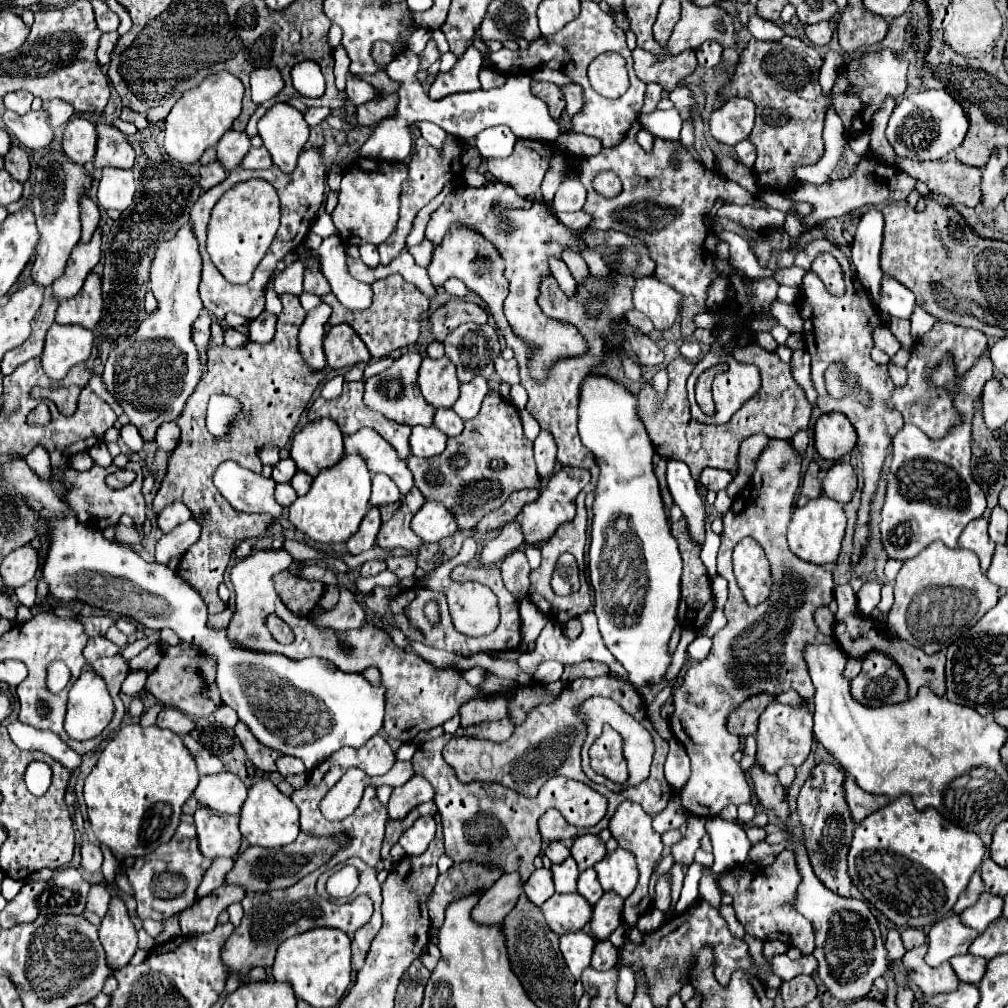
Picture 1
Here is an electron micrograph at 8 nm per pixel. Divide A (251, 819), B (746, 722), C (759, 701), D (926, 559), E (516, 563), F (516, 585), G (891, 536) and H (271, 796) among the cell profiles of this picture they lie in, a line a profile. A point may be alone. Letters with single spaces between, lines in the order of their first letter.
A H
B C
D
E F
G

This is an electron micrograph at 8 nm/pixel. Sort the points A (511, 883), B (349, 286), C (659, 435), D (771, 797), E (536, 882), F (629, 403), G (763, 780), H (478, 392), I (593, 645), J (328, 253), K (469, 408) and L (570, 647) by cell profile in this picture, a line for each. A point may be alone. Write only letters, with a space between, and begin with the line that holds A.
A
B J
C
D G
E
F
H K
I L

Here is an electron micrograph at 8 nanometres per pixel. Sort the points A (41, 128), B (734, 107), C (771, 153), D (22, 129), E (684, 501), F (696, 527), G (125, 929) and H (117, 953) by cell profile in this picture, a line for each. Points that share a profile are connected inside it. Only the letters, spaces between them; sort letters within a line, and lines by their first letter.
A D
B
C
E F
G H

